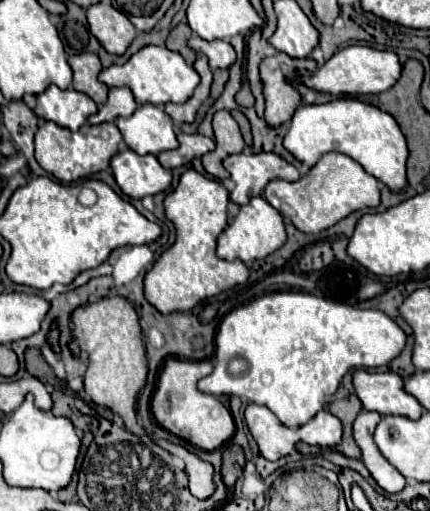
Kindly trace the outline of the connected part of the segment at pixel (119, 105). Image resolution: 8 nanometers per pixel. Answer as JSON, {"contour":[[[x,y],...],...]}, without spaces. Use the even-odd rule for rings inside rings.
{"contour":[[[129,87],[111,89],[107,103],[101,105],[95,115],[89,117],[89,123],[99,125],[99,123],[105,123],[105,121],[115,121],[117,117],[129,117],[129,115],[135,113],[135,109],[137,109],[137,103],[135,103]]]}

